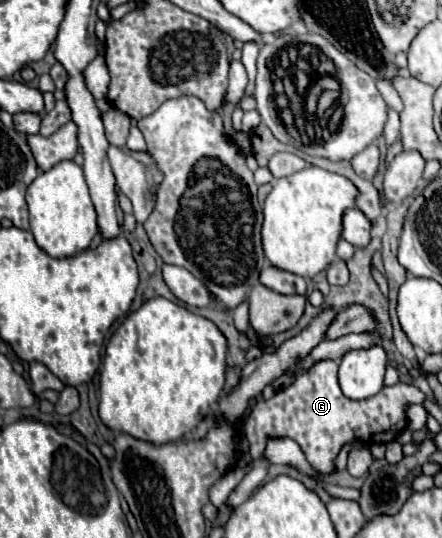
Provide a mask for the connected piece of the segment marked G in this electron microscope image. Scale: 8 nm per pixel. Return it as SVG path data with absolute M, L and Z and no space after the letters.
M321 360L309 370L295 368L293 382L275 392L269 400L259 400L245 422L245 436L251 446L251 454L265 448L267 438L287 436L293 438L305 452L309 464L319 472L333 472L333 460L339 448L349 440L359 440L363 444L387 444L393 442L407 426L407 408L411 404L421 404L425 392L407 382L395 386L383 386L379 394L367 400L349 400L343 396L337 382L337 362Z

